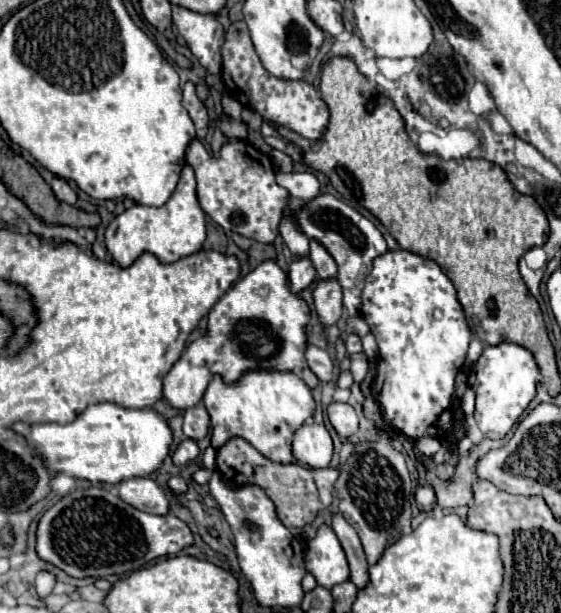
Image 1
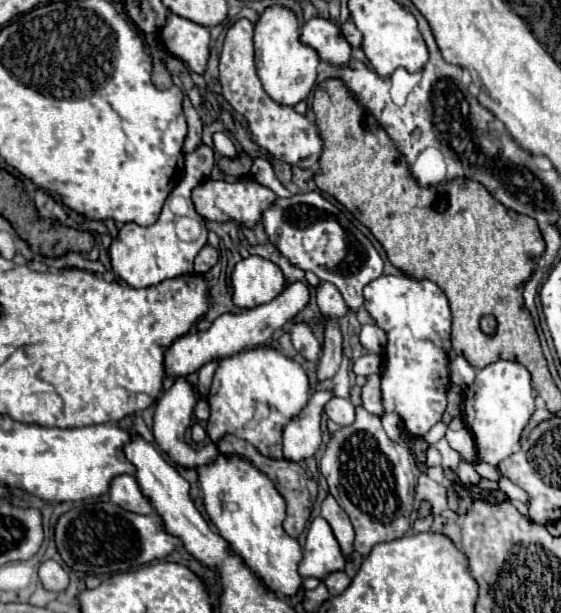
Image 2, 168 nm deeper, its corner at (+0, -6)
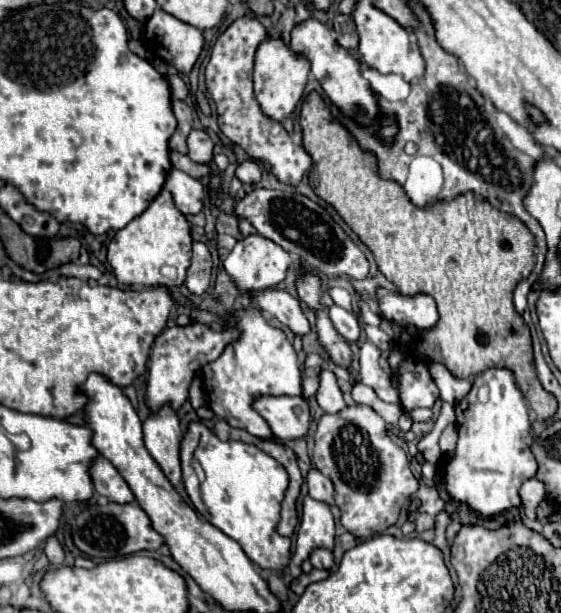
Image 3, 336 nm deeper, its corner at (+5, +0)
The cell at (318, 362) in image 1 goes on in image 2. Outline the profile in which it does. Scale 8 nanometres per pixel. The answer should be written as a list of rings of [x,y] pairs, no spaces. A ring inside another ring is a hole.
[[[303,322],[295,324],[295,326],[291,328],[291,340],[293,340],[293,346],[297,348],[297,352],[299,352],[303,358],[307,358],[307,360],[311,360],[311,362],[315,362],[315,360],[319,358],[319,354],[321,354],[321,344],[319,344],[317,338],[313,336],[309,324],[303,324]]]

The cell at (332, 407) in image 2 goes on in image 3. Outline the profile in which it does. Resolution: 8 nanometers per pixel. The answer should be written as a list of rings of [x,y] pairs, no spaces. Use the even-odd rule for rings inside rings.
[[[322,368],[322,372],[320,372],[320,388],[316,392],[316,400],[318,400],[320,408],[328,414],[336,414],[346,406],[342,392],[336,384],[336,376],[328,368]]]

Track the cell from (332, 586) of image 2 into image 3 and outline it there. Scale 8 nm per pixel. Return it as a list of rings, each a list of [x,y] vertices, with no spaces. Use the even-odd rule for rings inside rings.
[[[314,548],[310,552],[310,562],[314,568],[330,570],[334,566],[334,558],[332,558],[332,552],[328,548]]]

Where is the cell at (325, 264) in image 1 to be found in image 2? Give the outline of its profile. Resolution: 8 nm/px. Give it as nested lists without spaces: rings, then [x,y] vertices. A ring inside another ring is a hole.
[[[319,282],[317,304],[319,304],[321,312],[331,318],[343,318],[347,314],[347,306],[341,298],[341,292],[331,282]]]

